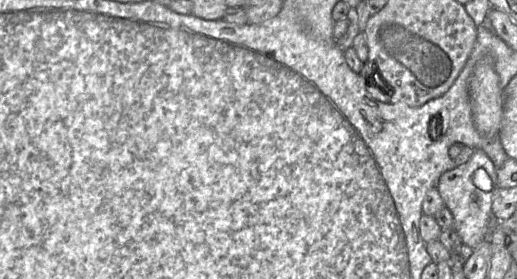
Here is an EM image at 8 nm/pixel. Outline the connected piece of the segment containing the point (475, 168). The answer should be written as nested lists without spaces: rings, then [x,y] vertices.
[[[477,149],[467,163],[444,172],[436,185],[445,206],[453,215],[454,230],[462,243],[473,249],[487,240],[490,228],[496,221],[491,209],[498,188],[497,169],[490,157],[483,150]]]

